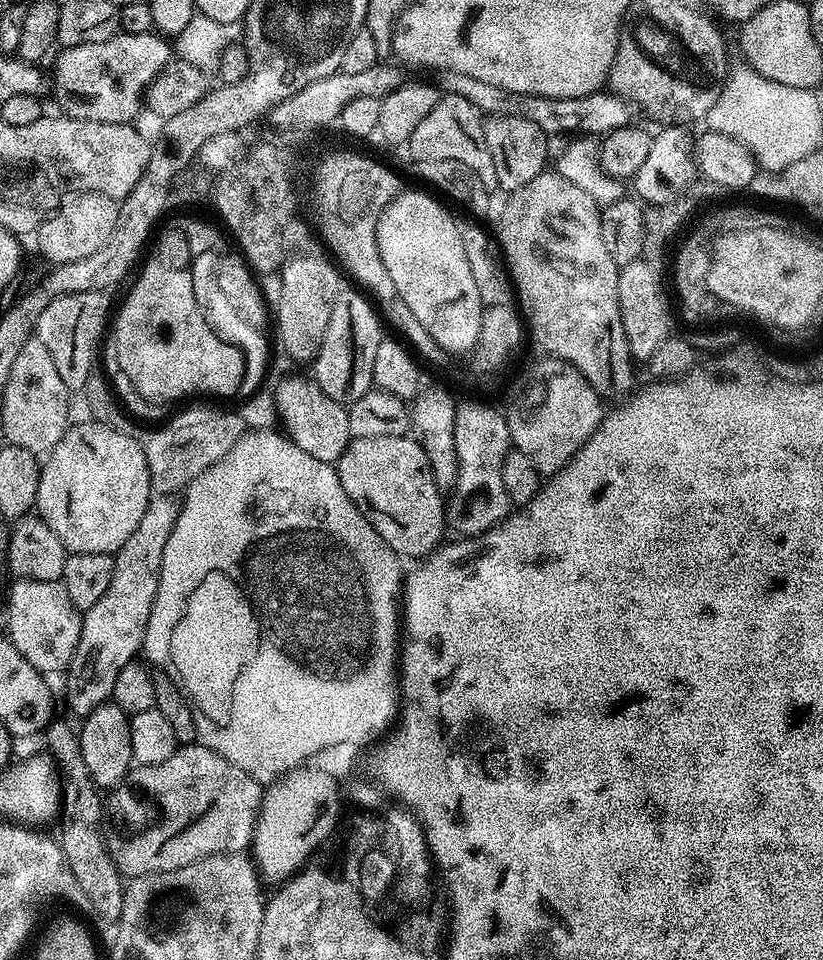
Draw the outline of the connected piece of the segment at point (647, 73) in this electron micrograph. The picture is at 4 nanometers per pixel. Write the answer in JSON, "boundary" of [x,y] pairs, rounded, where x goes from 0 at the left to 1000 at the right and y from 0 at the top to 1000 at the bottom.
{"boundary":[[[759,28],[753,35],[748,60],[739,76],[738,86],[742,95],[758,101],[772,109],[783,108],[784,113],[807,131],[837,131],[844,125],[859,126],[863,110],[872,106],[875,92],[865,88],[844,88],[821,75],[797,67],[797,63],[783,51],[780,43],[773,39],[768,29]]]}

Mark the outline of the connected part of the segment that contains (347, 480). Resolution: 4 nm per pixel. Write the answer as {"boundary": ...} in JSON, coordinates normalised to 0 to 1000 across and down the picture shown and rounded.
{"boundary":[[[496,452],[429,457],[406,486],[413,495],[416,510],[420,510],[424,521],[430,523],[430,527],[447,541],[450,548],[459,552],[464,565],[469,565],[469,569],[474,569],[474,573],[479,573],[482,579],[520,581],[529,576],[525,574],[533,569],[535,561],[539,558],[539,546],[542,550],[542,521],[532,510],[530,499],[522,490],[522,481],[509,458]]]}

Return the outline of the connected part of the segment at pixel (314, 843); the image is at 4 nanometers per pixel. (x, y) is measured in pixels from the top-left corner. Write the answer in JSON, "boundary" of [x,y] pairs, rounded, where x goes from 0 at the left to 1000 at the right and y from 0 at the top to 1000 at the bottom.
{"boundary":[[[368,799],[356,800],[354,804],[345,805],[339,813],[330,814],[321,821],[304,888],[310,899],[318,905],[322,918],[340,919],[355,909],[363,908],[369,903],[377,885],[390,882],[392,876],[405,870],[406,846],[397,841],[401,835],[400,814],[378,813],[369,808],[369,803]]]}

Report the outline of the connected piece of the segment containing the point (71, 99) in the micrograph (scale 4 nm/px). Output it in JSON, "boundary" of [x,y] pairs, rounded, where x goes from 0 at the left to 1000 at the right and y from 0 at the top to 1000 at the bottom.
{"boundary":[[[145,32],[129,44],[109,44],[104,48],[79,50],[68,63],[68,75],[72,78],[73,104],[79,108],[81,120],[97,125],[120,125],[124,128],[154,129],[164,125],[173,117],[175,95],[180,86],[188,84],[198,72],[210,61],[204,51],[205,43],[188,32],[173,35],[158,35]]]}

